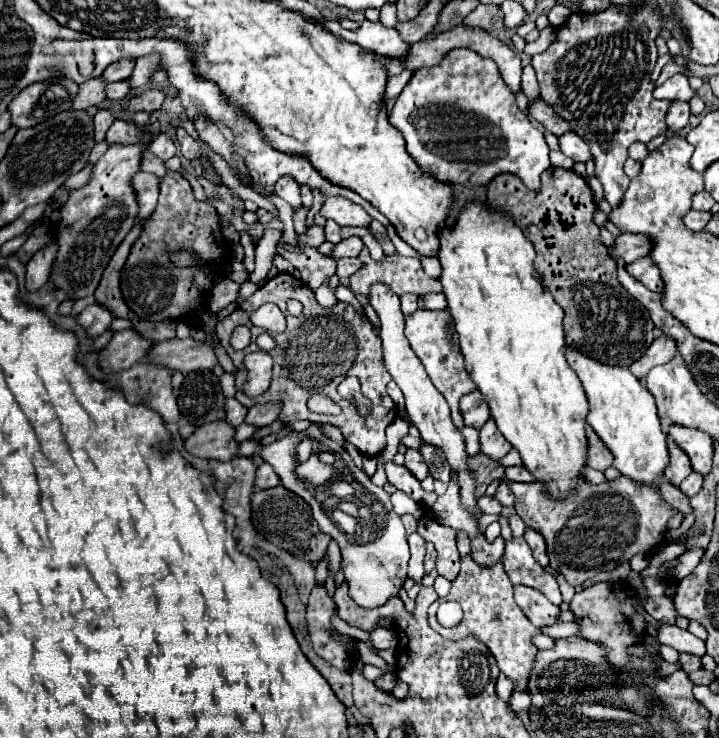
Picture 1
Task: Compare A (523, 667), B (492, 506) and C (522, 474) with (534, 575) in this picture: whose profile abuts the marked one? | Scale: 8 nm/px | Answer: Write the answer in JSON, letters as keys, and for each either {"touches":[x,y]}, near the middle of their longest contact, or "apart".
{"A":{"touches":[507,572]},"B":"apart","C":"apart"}

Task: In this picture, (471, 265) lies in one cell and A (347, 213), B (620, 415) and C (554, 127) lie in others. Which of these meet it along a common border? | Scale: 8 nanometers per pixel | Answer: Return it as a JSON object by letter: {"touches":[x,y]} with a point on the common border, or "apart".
{"A":"apart","B":{"touches":[580,383]},"C":"apart"}

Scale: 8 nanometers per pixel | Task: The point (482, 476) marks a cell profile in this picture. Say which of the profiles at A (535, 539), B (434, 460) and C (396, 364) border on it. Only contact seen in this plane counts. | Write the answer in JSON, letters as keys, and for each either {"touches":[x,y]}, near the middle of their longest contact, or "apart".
{"A":"apart","B":"apart","C":{"touches":[473,476]}}

